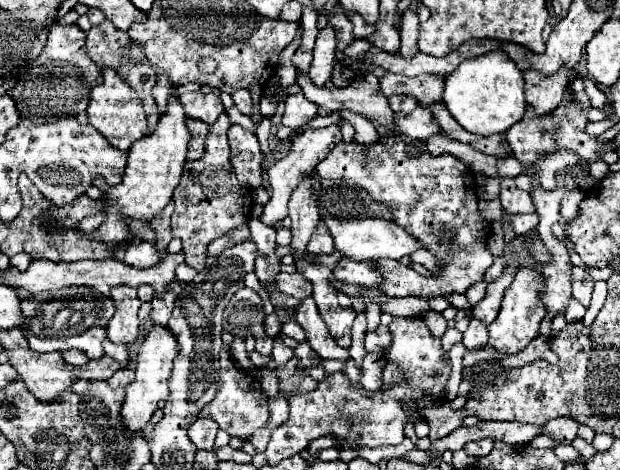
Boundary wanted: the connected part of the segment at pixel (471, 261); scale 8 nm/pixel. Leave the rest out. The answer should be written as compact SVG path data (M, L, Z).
M409 136L379 138L371 146L357 144L355 140L339 142L315 166L315 174L321 178L347 178L365 188L377 202L393 212L395 222L401 228L413 234L441 260L441 272L427 278L397 260L379 260L377 266L383 274L381 290L387 296L435 298L447 292L465 294L475 282L483 280L485 270L493 264L493 256L487 248L489 222L485 222L477 210L475 176L471 168L451 154L431 156L421 150L417 158L409 158L405 154L405 142L415 142L419 150L425 148L425 142L411 140Z

